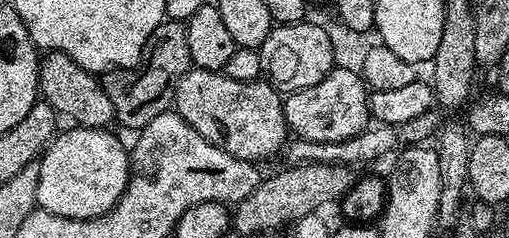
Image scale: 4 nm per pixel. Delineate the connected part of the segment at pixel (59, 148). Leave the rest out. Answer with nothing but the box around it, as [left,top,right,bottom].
[36,125,130,219]

